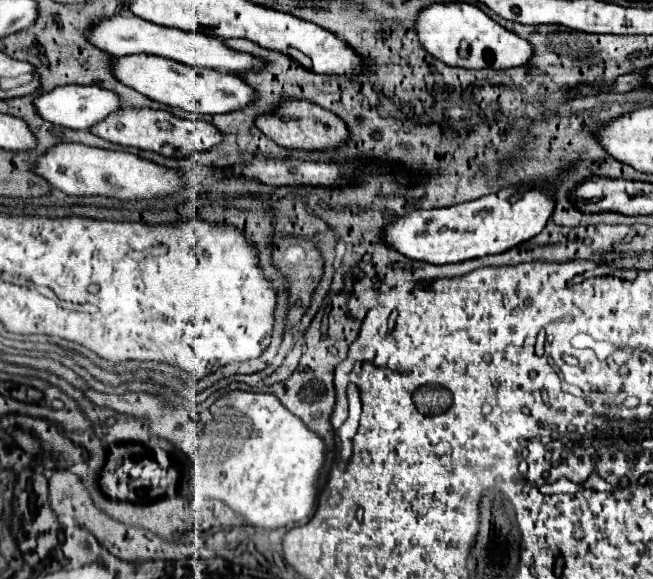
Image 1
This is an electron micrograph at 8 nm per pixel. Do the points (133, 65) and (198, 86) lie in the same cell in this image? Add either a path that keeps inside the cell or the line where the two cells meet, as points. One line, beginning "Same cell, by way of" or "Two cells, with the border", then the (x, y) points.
Same cell, by way of (187, 85)

